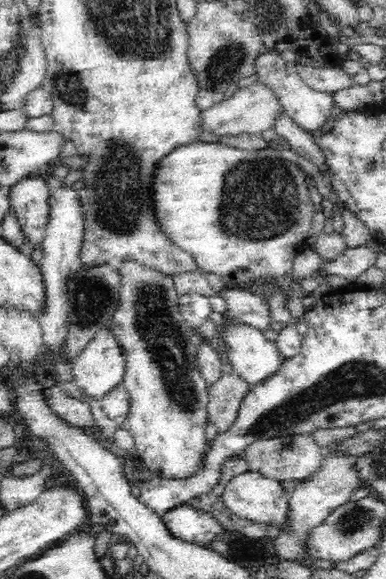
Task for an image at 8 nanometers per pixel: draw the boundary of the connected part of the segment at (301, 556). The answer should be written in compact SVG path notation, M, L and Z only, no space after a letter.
M331 441L323 447L323 459L319 463L319 471L313 472L305 481L297 483L297 487L290 493L289 525L279 530L279 536L274 540L274 547L280 560L309 563L311 557L307 556L304 548L306 533L318 523L321 523L334 509L348 503L351 495L364 487L361 471L358 467L358 457L340 451L342 445L339 441Z

